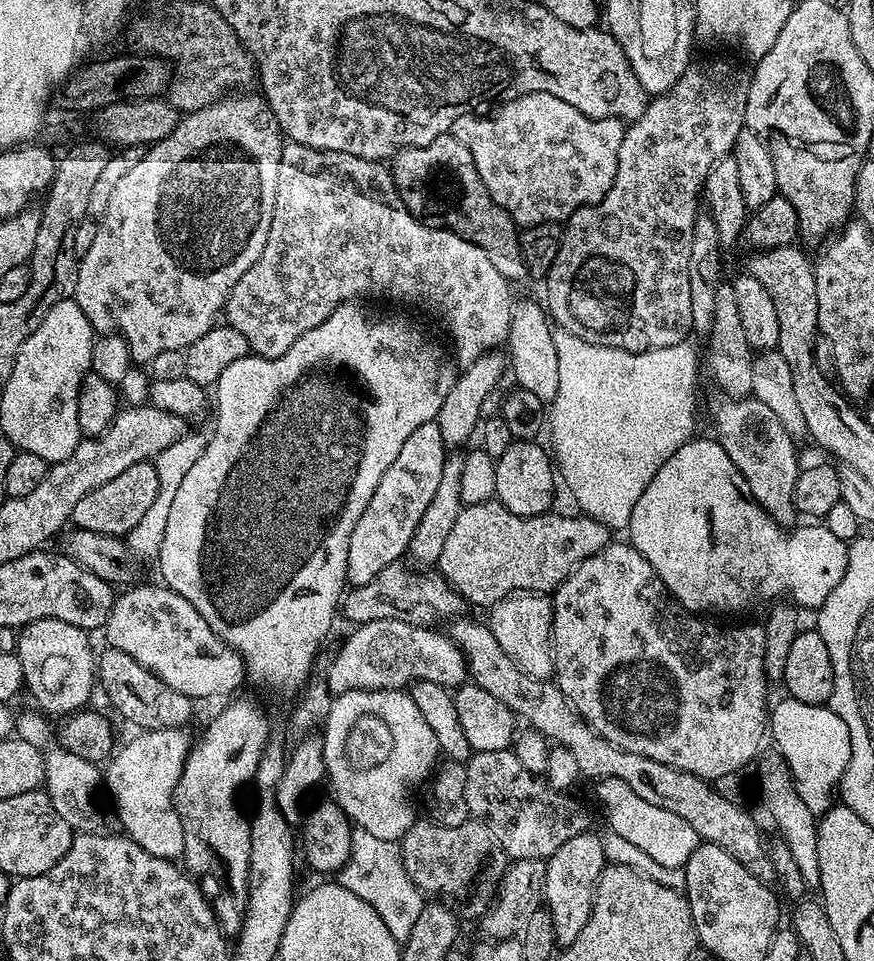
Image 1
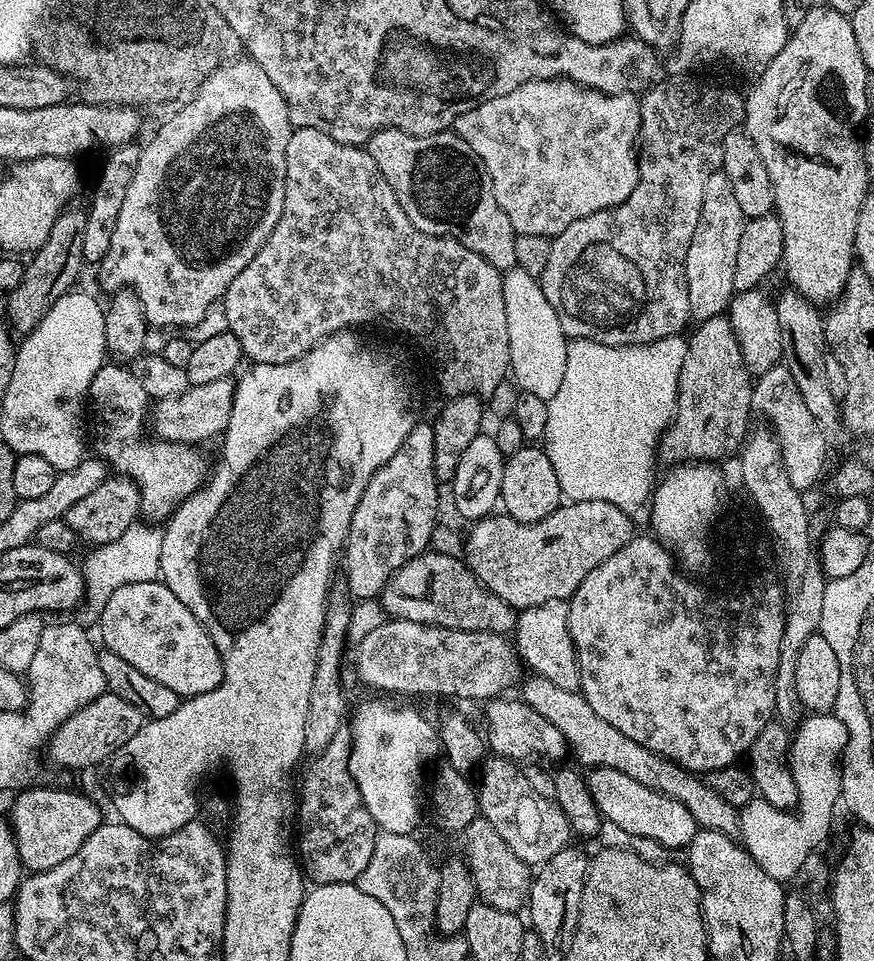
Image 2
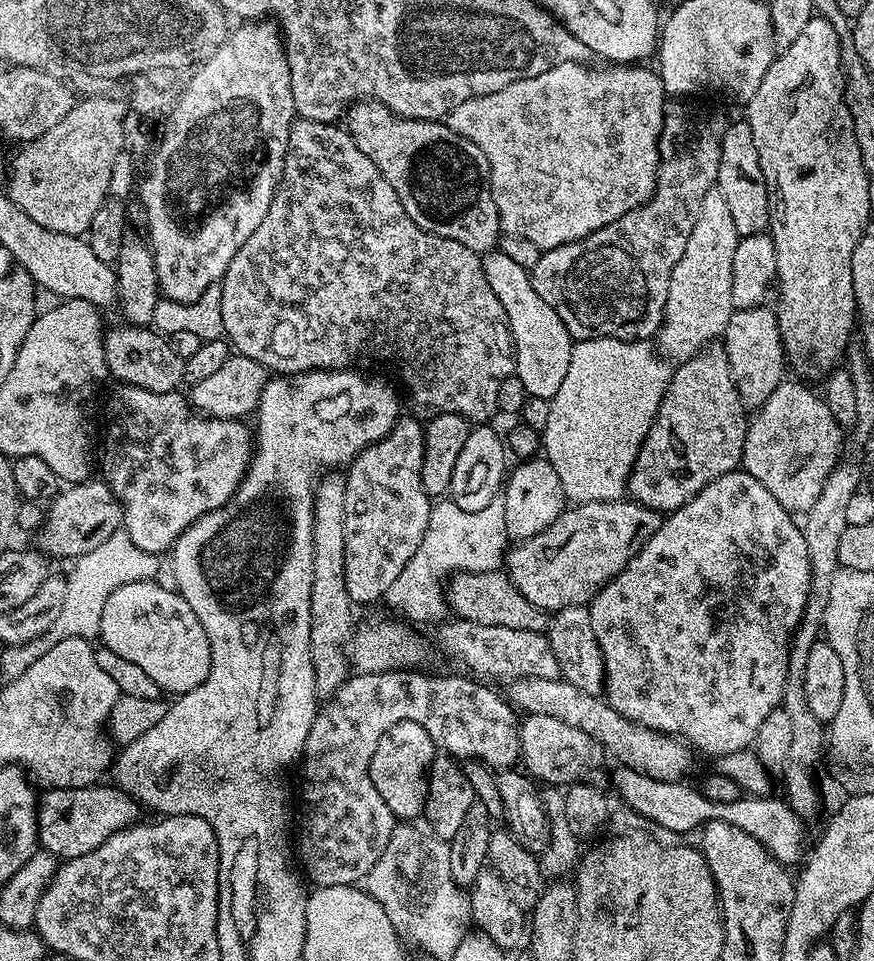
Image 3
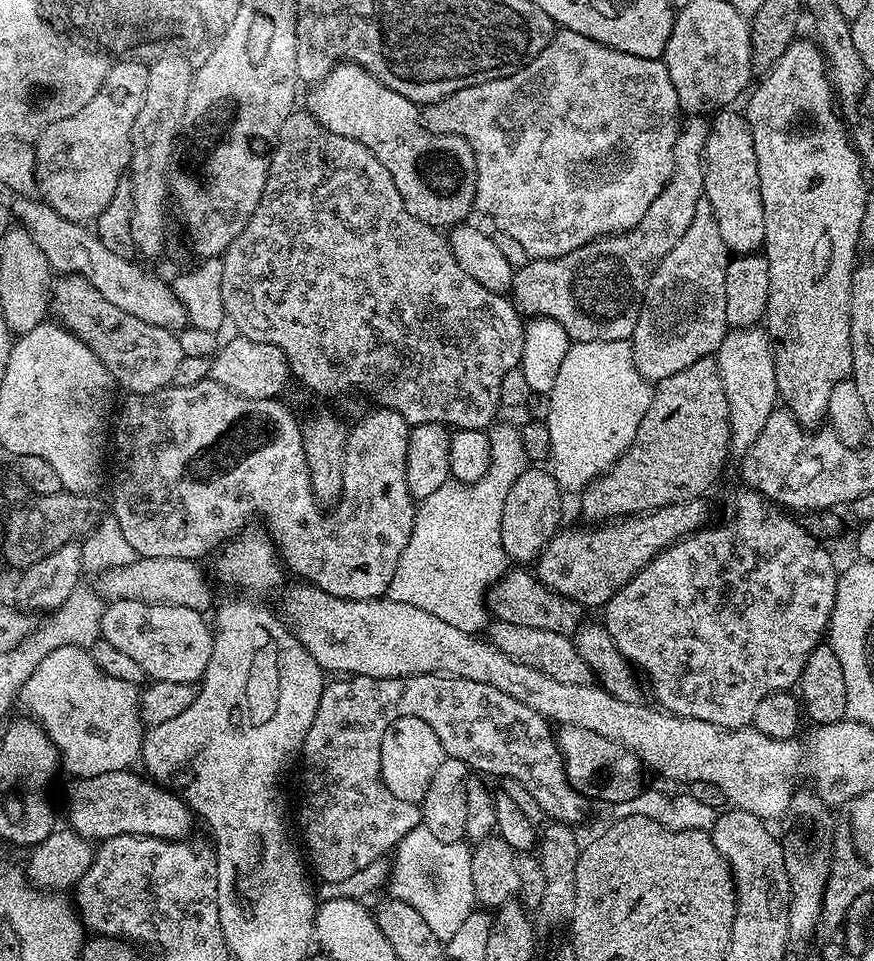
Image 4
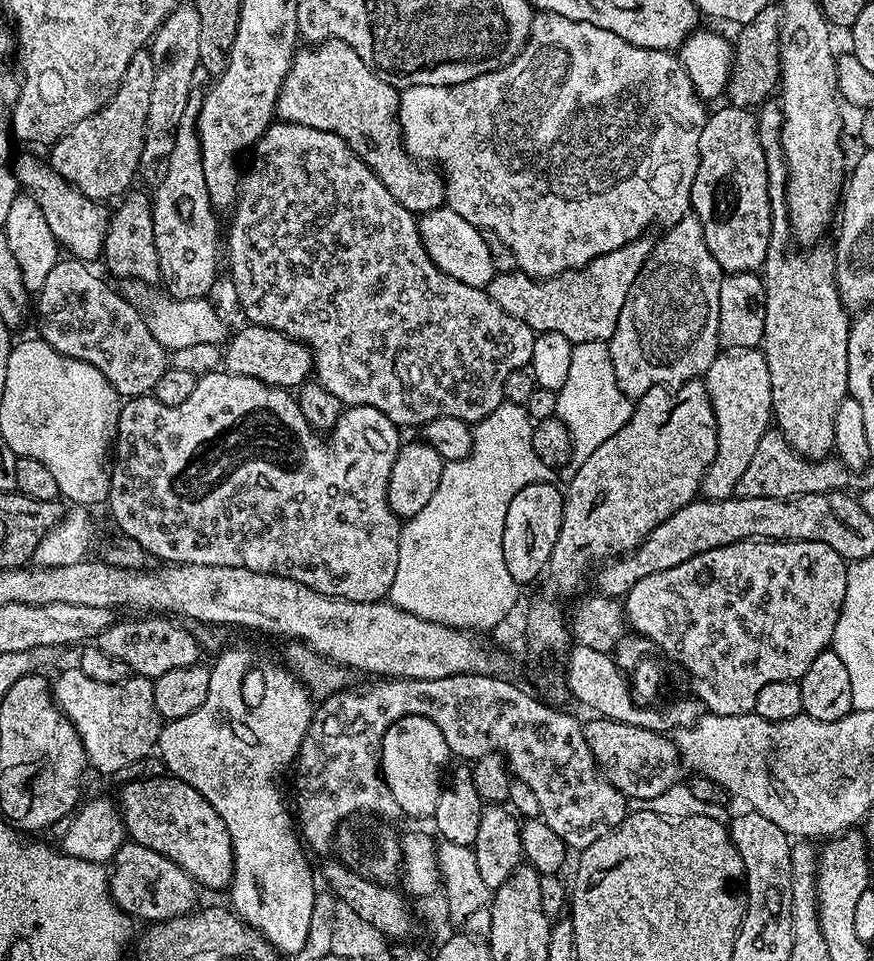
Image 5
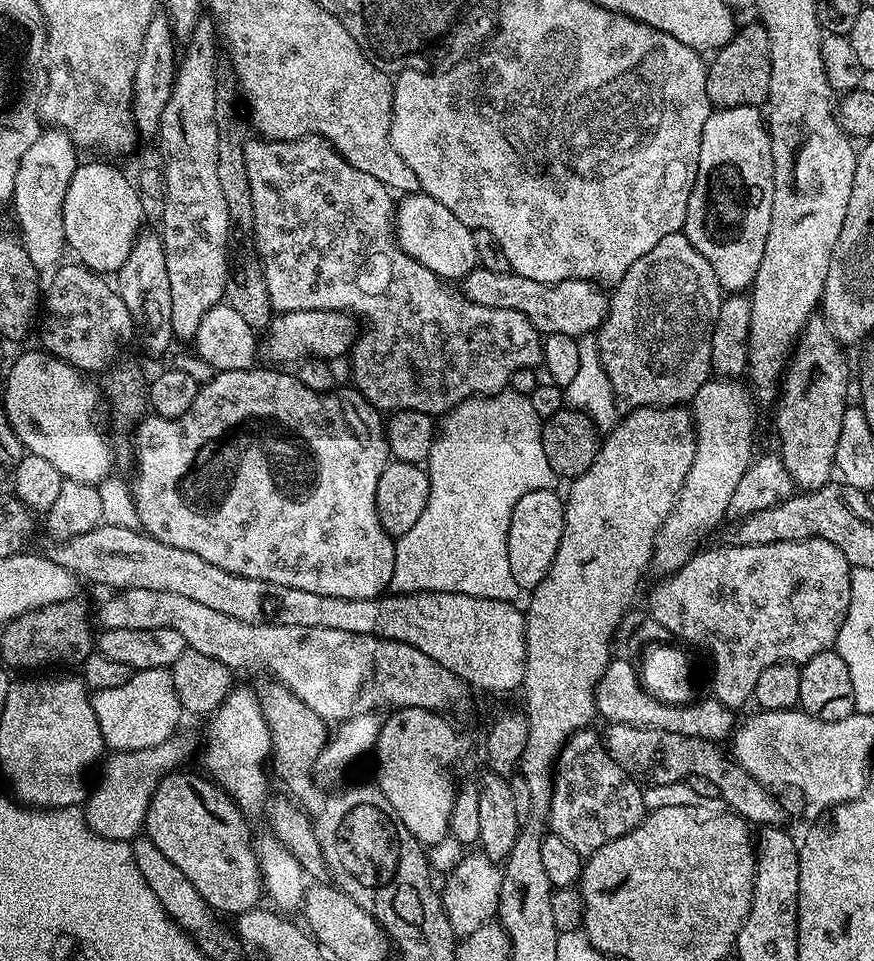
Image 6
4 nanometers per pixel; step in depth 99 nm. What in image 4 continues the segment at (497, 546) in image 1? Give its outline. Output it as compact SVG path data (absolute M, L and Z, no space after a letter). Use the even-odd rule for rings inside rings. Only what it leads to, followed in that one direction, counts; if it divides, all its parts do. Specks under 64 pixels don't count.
M685 498L667 504L653 512L642 512L635 516L626 516L597 523L595 526L584 526L588 528L568 528L557 531L552 540L545 546L534 564L534 573L550 590L572 599L574 602L583 605L585 609L599 609L608 603L614 594L618 594L634 578L634 574L641 572L658 553L666 550L671 544L676 544L684 536L709 523L708 504L704 498Z

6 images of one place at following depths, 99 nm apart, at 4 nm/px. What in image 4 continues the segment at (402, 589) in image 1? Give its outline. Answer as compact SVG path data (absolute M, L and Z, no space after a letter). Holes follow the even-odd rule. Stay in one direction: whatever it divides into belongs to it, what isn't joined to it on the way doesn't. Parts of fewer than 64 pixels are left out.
M524 568L505 571L504 575L489 588L485 600L487 611L496 620L510 625L533 627L570 636L584 620L583 605L550 590L537 579L535 573Z

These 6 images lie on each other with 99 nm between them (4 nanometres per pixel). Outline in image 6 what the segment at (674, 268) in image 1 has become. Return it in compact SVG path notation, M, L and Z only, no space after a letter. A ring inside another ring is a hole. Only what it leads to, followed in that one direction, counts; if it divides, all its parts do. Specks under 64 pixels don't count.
M476 266L462 281L462 291L470 302L478 302L478 306L490 306L494 310L518 310L541 334L566 334L577 338L587 337L595 333L608 313L609 293L601 285L591 280L563 280L557 284L534 282L530 278L522 278L511 270L497 274L494 270Z

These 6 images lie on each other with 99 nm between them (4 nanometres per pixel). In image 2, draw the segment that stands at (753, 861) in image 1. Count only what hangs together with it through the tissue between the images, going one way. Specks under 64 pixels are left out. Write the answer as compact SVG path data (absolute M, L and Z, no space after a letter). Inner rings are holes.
M528 674L523 677L518 692L524 703L538 710L538 714L542 714L546 722L551 722L558 726L558 730L562 730L571 755L576 755L589 769L613 767L620 770L650 790L672 796L678 802L684 803L700 828L709 828L730 837L737 835L740 820L737 808L730 806L730 802L725 802L719 794L714 794L714 790L710 790L710 786L699 775L689 772L681 764L675 764L670 758L634 742L634 738L626 738L622 730L610 726L610 722L603 718L598 718L598 714L590 710L590 702L586 702L586 698L580 695L579 691L571 692L565 688L556 688L554 682L535 674Z

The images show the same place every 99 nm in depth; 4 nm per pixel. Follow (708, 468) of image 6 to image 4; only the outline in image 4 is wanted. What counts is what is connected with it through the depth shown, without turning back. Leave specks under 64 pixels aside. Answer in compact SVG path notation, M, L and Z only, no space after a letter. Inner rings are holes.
M763 327L733 328L722 338L722 346L716 351L718 374L722 374L722 390L726 390L726 406L730 410L730 442L731 451L742 454L766 426L766 418L778 406L778 393L776 390L776 354L772 346L772 339Z

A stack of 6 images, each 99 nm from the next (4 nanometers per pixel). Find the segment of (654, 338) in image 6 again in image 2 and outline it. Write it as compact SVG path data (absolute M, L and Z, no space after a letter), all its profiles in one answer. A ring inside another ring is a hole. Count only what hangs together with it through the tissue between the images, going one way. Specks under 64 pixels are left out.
M723 170L710 174L702 189L698 230L694 230L684 263L684 281L688 287L692 315L697 321L722 316L728 311L728 303L734 295L734 258L738 258L738 242L742 238L745 219L742 206L738 206L734 195L734 186L730 186L730 178Z

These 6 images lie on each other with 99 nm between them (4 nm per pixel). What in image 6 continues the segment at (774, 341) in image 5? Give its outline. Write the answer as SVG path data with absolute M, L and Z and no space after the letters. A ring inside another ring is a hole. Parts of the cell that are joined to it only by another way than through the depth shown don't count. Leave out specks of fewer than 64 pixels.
M813 318L796 341L790 363L782 377L782 387L775 405L776 432L780 435L778 455L793 485L805 492L821 488L834 476L834 450L838 450L842 414L850 404L848 360L843 351L845 349L840 341L830 334L828 323L822 318Z

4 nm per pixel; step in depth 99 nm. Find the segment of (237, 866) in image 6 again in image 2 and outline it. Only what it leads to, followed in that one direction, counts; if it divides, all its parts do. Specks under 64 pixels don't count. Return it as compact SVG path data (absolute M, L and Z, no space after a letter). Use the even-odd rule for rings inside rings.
M29 786L17 795L20 797L13 802L10 815L20 863L29 873L45 872L58 866L58 862L66 862L70 854L78 854L78 846L102 823L100 808L90 797L64 788L36 787Z

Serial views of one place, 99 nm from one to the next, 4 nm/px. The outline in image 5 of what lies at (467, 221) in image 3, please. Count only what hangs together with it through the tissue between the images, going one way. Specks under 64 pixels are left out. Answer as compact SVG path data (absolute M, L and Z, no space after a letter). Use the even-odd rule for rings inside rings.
M327 39L317 48L304 46L293 55L292 65L278 94L276 116L289 124L301 124L314 130L338 134L338 138L345 140L350 150L354 150L354 154L358 154L358 158L362 158L362 162L374 170L386 190L390 190L390 194L394 194L394 198L398 198L398 202L413 214L445 207L443 175L415 160L404 148L400 138L400 92L396 85L388 83L383 75L373 72L372 67L362 62L362 58L358 58L356 51L346 42Z

